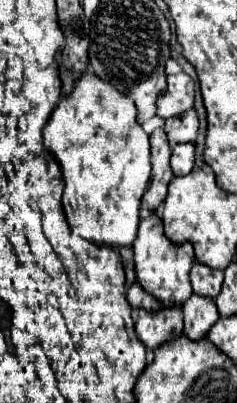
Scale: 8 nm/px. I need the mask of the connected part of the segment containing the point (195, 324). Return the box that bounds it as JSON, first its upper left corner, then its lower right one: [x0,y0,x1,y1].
[182,294,220,340]

